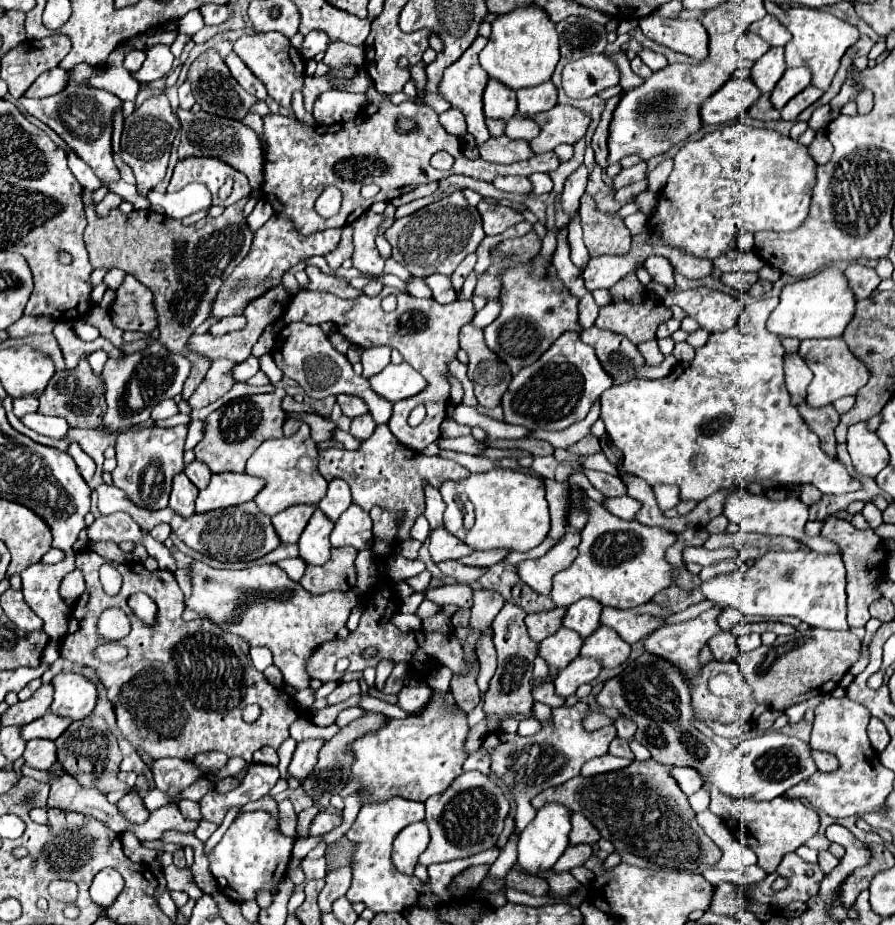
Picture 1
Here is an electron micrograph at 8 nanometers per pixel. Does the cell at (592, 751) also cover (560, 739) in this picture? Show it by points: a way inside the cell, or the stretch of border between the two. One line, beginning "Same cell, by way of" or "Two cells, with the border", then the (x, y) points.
Same cell, by way of (576, 744)

